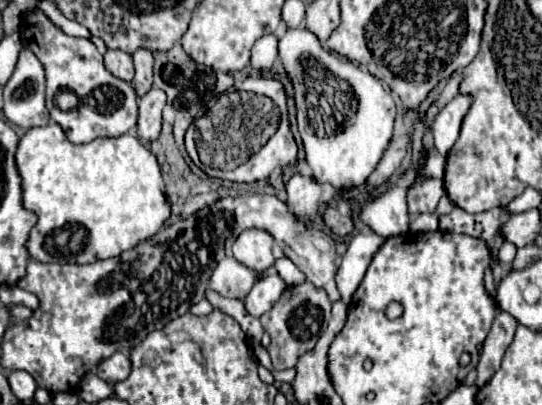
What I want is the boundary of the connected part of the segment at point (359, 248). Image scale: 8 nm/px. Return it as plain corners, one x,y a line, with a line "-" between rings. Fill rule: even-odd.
374,230
370,234
356,234
350,240
348,250
346,250
346,254
344,254
342,262
340,262
338,274
336,274
336,284
338,284
338,290
340,290
342,300
346,304
350,302
350,298
356,292
358,284
362,282
374,252
384,244
382,236
382,232

